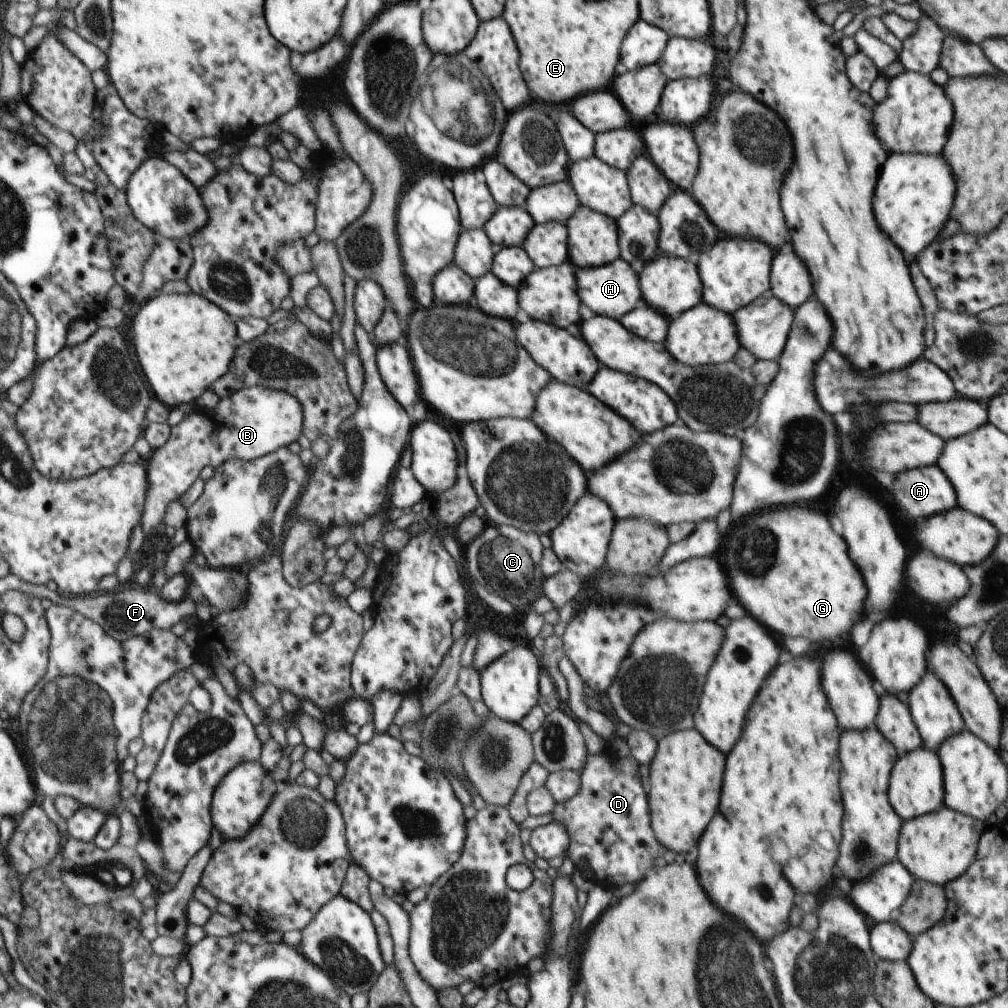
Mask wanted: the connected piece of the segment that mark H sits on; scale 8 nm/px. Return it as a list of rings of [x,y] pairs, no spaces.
[[[621,256],[610,264],[596,268],[575,268],[576,288],[586,314],[602,315],[620,320],[626,312],[636,308],[640,300],[638,272]]]

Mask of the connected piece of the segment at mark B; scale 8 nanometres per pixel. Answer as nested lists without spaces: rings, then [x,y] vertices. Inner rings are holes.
[[[262,385],[258,386],[251,386],[248,388],[242,388],[242,390],[238,390],[238,392],[231,392],[228,395],[228,398],[221,398],[220,402],[218,402],[218,406],[216,408],[206,409],[201,408],[197,409],[197,411],[192,412],[192,414],[188,414],[185,418],[175,427],[172,427],[170,430],[170,438],[168,438],[168,442],[161,446],[160,448],[155,449],[153,454],[147,458],[148,466],[146,466],[146,474],[150,474],[150,490],[146,493],[146,500],[145,500],[145,509],[142,513],[142,530],[144,532],[144,542],[142,543],[142,548],[138,550],[134,557],[134,568],[137,569],[139,564],[142,564],[144,559],[146,558],[145,551],[143,551],[143,546],[150,544],[150,540],[152,537],[152,532],[154,528],[156,528],[159,524],[161,524],[164,520],[164,515],[166,509],[168,508],[168,504],[170,502],[174,502],[174,500],[178,500],[184,492],[186,492],[190,486],[194,483],[194,480],[200,476],[200,472],[202,472],[202,468],[206,468],[206,466],[212,466],[212,468],[216,469],[218,466],[222,465],[222,462],[226,462],[226,460],[230,460],[230,458],[240,458],[242,460],[254,460],[256,458],[263,457],[268,453],[273,453],[275,450],[278,450],[282,447],[287,447],[292,442],[296,442],[298,437],[302,434],[304,426],[304,412],[302,410],[302,406],[300,406],[300,402],[296,400],[296,396],[292,396],[292,394],[288,394],[286,390],[279,390],[279,389],[269,389],[264,388]]]

